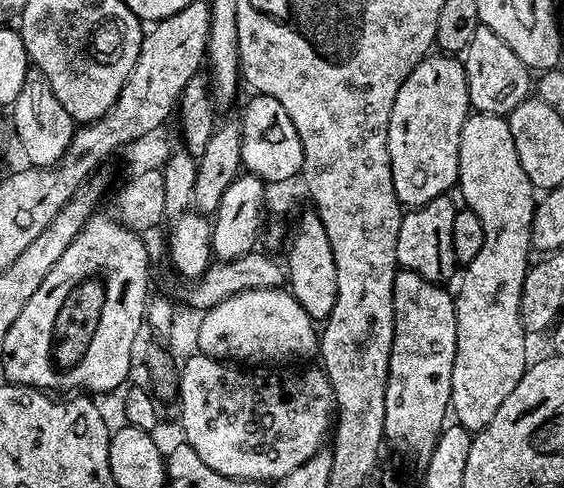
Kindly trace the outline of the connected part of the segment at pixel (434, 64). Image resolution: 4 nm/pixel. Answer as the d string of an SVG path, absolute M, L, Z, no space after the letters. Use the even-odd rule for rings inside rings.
M433 53L406 76L402 88L398 88L388 125L390 172L401 207L421 206L457 185L459 136L469 115L466 72L459 57Z

